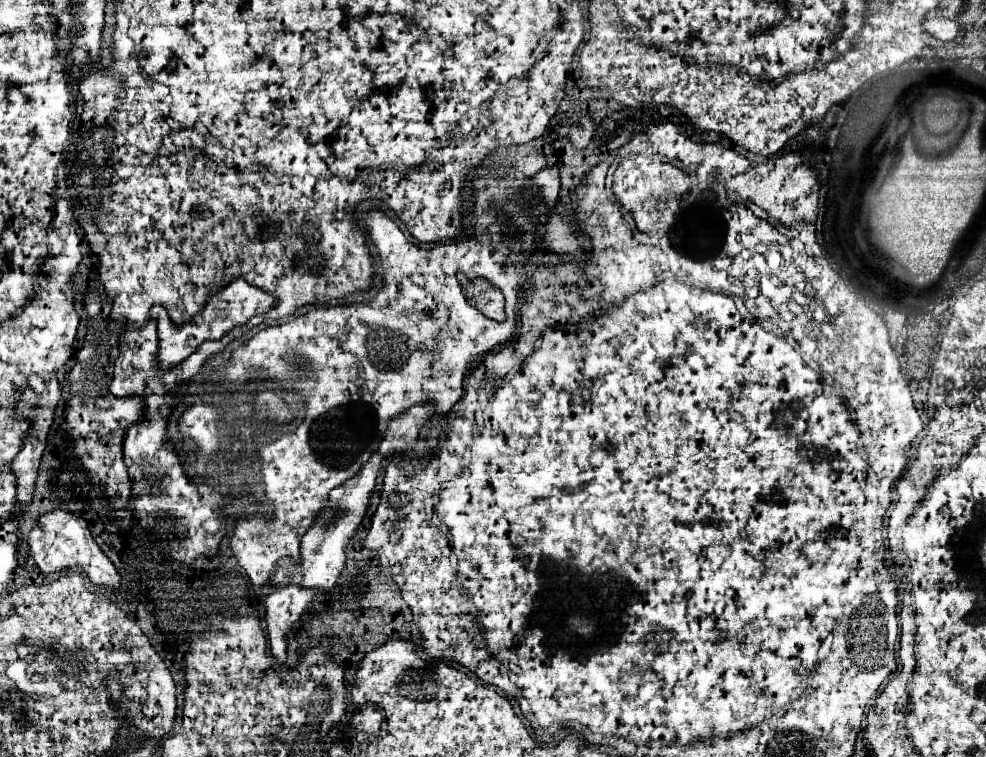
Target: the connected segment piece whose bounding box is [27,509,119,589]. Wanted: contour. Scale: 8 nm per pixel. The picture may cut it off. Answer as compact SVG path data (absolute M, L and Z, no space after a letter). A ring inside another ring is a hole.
M61 509L43 513L37 519L37 525L31 529L27 541L29 541L31 557L35 559L35 563L37 563L41 573L53 571L53 567L49 567L49 565L67 565L67 567L75 567L77 565L89 575L89 579L95 585L105 585L107 589L117 589L119 587L117 569L103 555L103 551L99 549L99 545L91 537L91 531L89 531L87 523L81 517L71 517L67 511L61 511Z

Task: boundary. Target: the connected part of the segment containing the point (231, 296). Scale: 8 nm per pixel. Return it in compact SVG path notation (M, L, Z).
M233 279L223 291L213 295L207 303L207 307L195 315L195 319L183 327L175 327L169 321L169 315L164 307L154 305L151 308L151 317L157 319L157 331L159 339L159 365L163 369L169 369L177 363L181 363L185 357L189 357L205 339L219 339L223 337L231 327L245 323L253 315L265 313L273 305L273 297L253 285L249 285L245 279Z

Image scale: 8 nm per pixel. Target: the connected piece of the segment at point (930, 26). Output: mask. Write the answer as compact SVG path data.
M933 17L933 19L927 19L925 23L925 29L935 37L935 39L941 39L941 41L953 41L959 31L961 31L961 25L957 21L951 21L951 19L943 19L943 17Z

